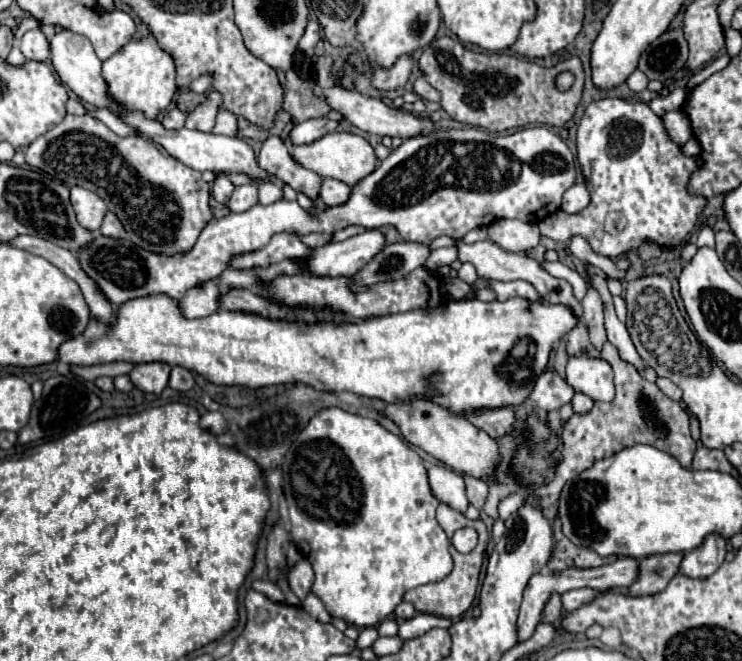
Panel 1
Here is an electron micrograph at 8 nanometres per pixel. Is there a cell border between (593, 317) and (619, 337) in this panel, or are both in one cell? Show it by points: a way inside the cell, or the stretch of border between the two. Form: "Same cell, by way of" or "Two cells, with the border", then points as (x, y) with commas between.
Two cells, with the border (587, 278), (591, 279), (593, 286), (599, 291), (599, 294), (601, 294), (604, 310), (604, 327), (608, 341)

